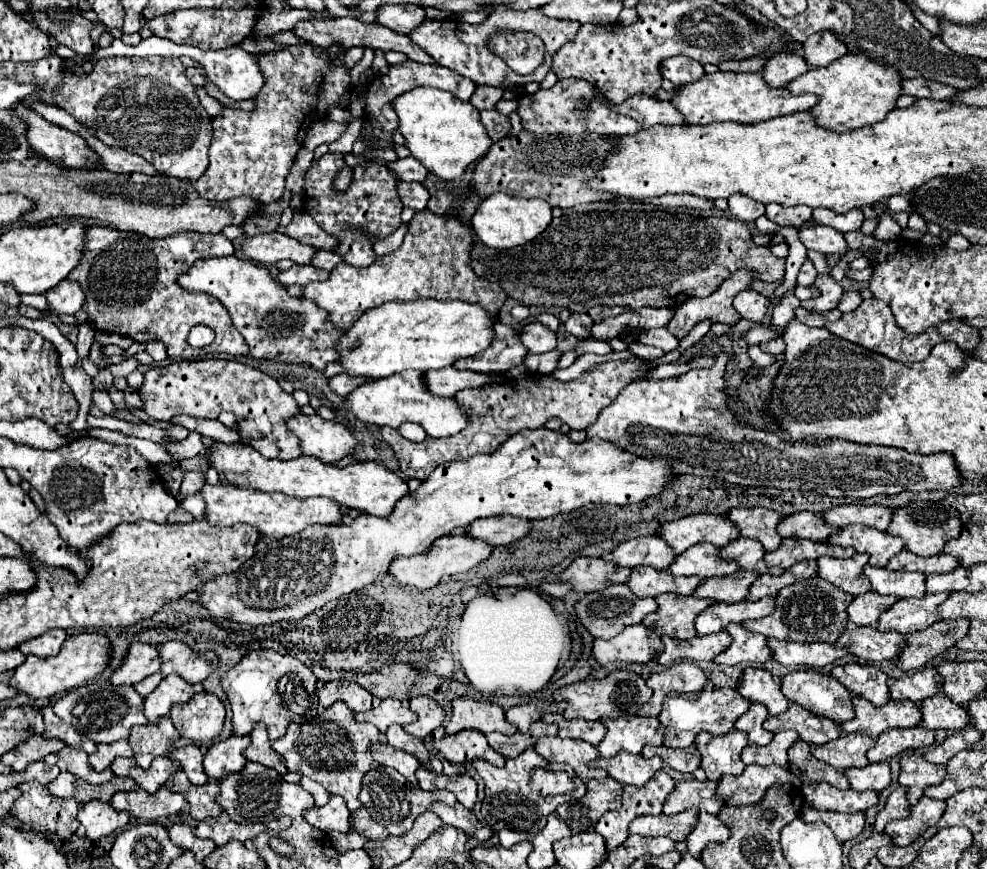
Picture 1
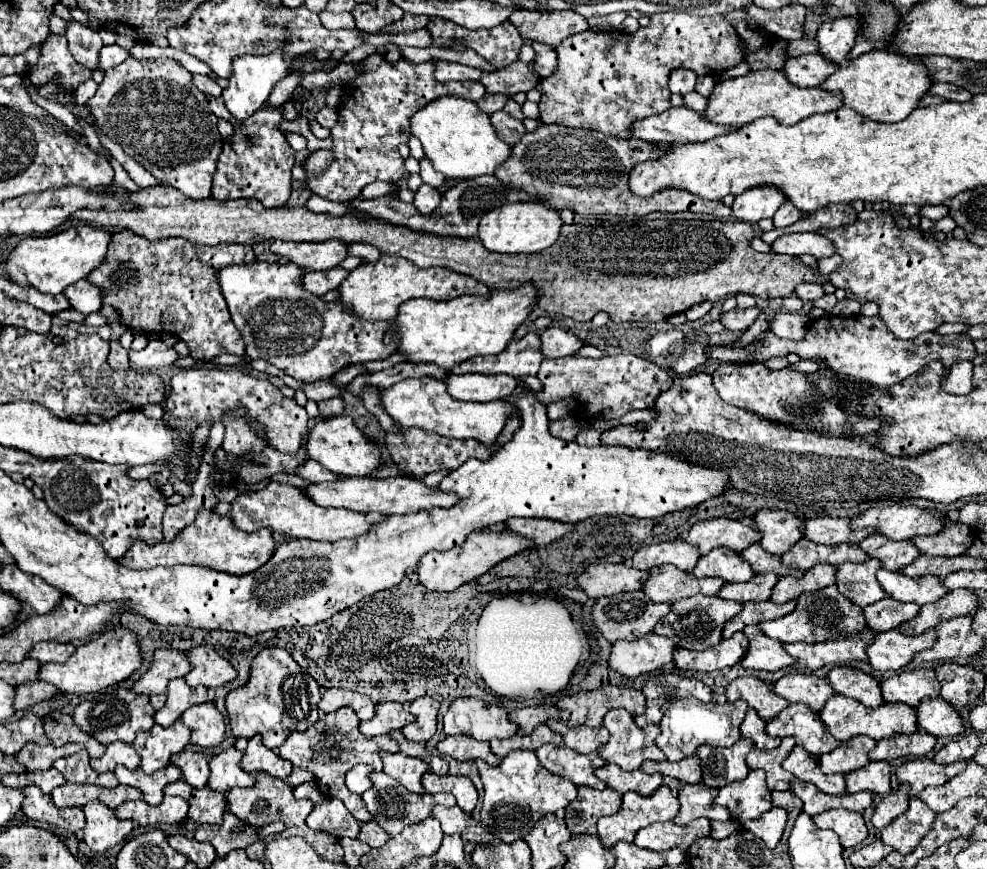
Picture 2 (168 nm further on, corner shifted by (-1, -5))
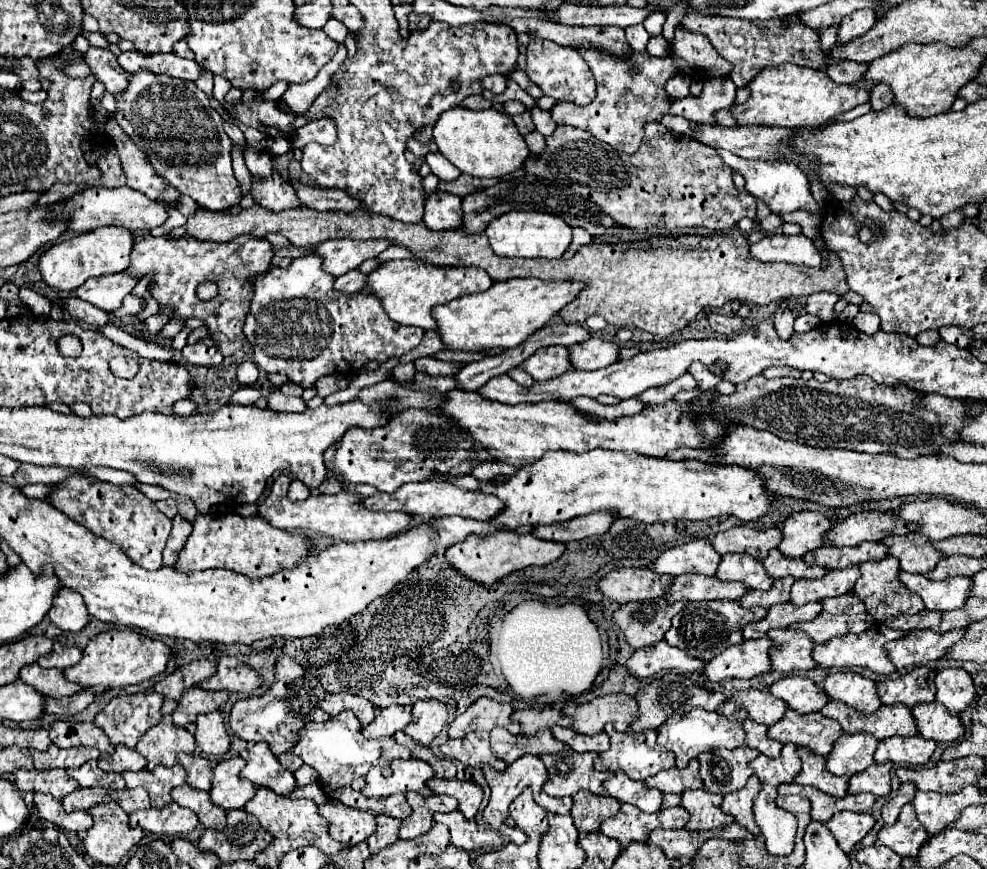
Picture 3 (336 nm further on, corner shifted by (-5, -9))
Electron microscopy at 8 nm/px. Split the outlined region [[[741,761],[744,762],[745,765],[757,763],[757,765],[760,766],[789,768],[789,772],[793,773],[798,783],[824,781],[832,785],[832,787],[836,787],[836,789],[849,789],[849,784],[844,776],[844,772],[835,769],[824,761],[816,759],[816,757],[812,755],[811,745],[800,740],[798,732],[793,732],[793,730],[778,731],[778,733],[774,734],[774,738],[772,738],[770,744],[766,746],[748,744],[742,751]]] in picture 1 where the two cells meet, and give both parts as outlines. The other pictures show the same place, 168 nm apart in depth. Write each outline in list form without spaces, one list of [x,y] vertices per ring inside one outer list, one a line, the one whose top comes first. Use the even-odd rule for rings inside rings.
[[[793,730],[778,731],[774,734],[769,745],[748,744],[742,751],[741,761],[745,765],[757,763],[760,766],[789,768],[787,751],[797,739],[799,739],[798,732],[793,732]]]
[[[797,739],[787,751],[789,772],[792,772],[798,783],[801,782],[826,782],[836,789],[849,789],[844,772],[819,761],[812,755],[811,745]]]

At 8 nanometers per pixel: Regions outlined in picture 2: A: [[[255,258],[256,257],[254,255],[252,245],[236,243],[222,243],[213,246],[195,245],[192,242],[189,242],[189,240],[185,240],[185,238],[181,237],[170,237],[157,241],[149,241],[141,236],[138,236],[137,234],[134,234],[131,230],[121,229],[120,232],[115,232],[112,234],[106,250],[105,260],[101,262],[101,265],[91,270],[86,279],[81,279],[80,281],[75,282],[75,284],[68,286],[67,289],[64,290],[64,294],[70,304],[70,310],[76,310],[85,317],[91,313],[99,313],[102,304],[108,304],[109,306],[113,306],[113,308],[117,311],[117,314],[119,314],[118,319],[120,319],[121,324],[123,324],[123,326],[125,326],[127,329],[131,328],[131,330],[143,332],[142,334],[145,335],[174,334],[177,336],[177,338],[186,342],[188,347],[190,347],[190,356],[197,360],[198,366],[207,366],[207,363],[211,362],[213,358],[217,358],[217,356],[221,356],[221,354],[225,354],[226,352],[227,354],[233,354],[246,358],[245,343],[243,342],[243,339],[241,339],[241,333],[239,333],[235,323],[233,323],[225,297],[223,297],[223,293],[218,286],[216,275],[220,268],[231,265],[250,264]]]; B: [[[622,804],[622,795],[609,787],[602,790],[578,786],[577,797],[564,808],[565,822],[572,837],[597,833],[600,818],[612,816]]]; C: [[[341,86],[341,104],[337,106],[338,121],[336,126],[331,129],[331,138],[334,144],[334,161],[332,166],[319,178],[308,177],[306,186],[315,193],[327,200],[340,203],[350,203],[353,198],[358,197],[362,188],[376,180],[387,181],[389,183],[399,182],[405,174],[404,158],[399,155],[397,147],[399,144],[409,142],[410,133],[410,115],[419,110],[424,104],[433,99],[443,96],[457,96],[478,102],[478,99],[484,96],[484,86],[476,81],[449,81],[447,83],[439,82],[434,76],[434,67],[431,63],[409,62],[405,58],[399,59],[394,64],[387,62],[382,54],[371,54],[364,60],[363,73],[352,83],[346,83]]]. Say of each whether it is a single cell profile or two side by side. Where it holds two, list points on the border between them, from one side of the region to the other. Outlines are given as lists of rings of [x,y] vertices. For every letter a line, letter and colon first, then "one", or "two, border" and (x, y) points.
A: two, border (86, 279), (100, 291), (102, 303)
B: one
C: one

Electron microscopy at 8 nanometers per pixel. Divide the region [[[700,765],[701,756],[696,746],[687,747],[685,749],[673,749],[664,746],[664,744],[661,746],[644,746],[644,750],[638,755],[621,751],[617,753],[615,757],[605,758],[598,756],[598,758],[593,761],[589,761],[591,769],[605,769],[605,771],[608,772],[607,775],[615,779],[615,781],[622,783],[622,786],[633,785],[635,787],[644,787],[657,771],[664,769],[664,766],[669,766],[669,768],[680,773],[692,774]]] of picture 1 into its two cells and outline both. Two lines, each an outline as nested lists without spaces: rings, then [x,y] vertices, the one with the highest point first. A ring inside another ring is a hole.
[[[644,746],[641,751],[642,757],[649,759],[654,756],[661,757],[664,766],[674,769],[680,773],[694,773],[701,765],[701,756],[696,746],[685,749],[673,749],[661,746]]]
[[[621,751],[610,758],[598,756],[593,761],[589,761],[589,766],[591,769],[605,769],[607,775],[622,783],[622,786],[635,787],[644,787],[657,771],[664,769],[661,757],[646,759],[641,754],[634,755],[627,751]]]

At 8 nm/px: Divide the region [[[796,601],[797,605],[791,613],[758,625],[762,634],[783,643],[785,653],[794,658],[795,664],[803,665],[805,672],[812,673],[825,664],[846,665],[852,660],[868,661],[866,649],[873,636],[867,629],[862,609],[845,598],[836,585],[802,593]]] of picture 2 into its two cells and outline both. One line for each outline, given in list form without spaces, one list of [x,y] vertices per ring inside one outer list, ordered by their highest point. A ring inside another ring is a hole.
[[[836,585],[827,586],[821,590],[802,593],[796,599],[797,605],[791,613],[778,620],[763,621],[758,627],[762,634],[784,643],[815,644],[859,635],[867,628],[862,609],[845,598]]]
[[[863,629],[859,635],[838,638],[827,642],[784,643],[785,653],[794,658],[795,664],[803,665],[805,672],[818,671],[825,664],[846,665],[852,660],[868,661],[867,646],[872,641],[869,629]]]

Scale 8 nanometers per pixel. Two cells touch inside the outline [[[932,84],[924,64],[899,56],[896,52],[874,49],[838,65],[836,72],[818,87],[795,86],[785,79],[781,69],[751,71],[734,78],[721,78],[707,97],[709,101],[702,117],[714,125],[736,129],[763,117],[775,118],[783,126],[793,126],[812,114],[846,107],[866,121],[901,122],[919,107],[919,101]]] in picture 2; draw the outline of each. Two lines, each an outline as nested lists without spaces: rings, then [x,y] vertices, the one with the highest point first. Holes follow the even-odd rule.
[[[874,49],[838,65],[836,72],[819,83],[818,88],[841,93],[842,107],[851,109],[866,121],[894,123],[905,120],[919,107],[919,101],[932,84],[924,64],[899,56],[896,52]]]
[[[781,69],[751,71],[734,78],[721,78],[707,100],[709,101],[702,117],[714,125],[732,126],[736,129],[763,117],[775,118],[783,126],[793,126],[812,114],[830,112],[842,107],[842,94],[838,91],[795,86],[785,79]]]

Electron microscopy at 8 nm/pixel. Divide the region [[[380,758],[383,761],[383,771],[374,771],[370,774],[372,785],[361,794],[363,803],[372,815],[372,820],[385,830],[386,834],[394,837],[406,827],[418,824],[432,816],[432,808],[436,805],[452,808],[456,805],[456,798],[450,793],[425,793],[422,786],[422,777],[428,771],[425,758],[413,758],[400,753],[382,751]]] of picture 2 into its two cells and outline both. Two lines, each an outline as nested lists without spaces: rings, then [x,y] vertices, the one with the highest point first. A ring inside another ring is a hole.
[[[382,751],[380,758],[383,761],[383,773],[387,774],[404,788],[416,794],[425,793],[422,786],[422,777],[428,771],[425,758],[413,758],[400,753]]]
[[[382,771],[372,772],[370,779],[372,785],[361,794],[361,798],[368,812],[372,815],[372,820],[377,822],[378,826],[381,826],[390,837],[397,836],[406,827],[418,824],[418,822],[422,822],[422,820],[432,816],[432,808],[436,805],[442,805],[445,808],[452,808],[452,806],[456,805],[456,798],[454,798],[453,794],[416,794],[404,788],[400,782],[397,782],[397,780],[394,780],[394,778],[384,774]]]

